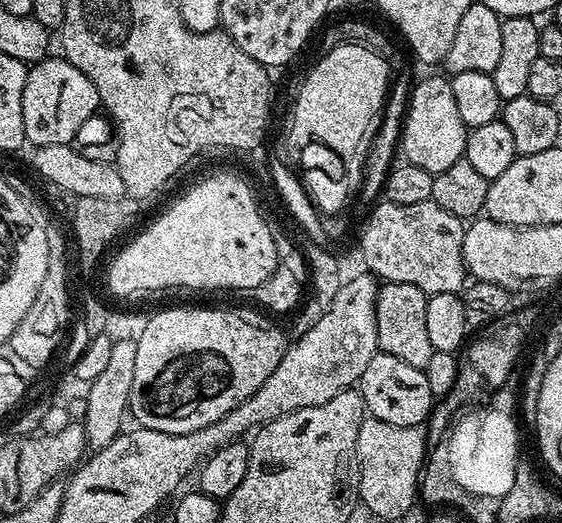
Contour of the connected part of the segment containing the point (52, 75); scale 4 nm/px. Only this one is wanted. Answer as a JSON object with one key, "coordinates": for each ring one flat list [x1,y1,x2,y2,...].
{"coordinates":[[49,55,28,69,26,87,22,91,22,123,24,140,29,146,71,145,78,127,86,119,97,116,101,108,98,87,74,63,60,55]]}

